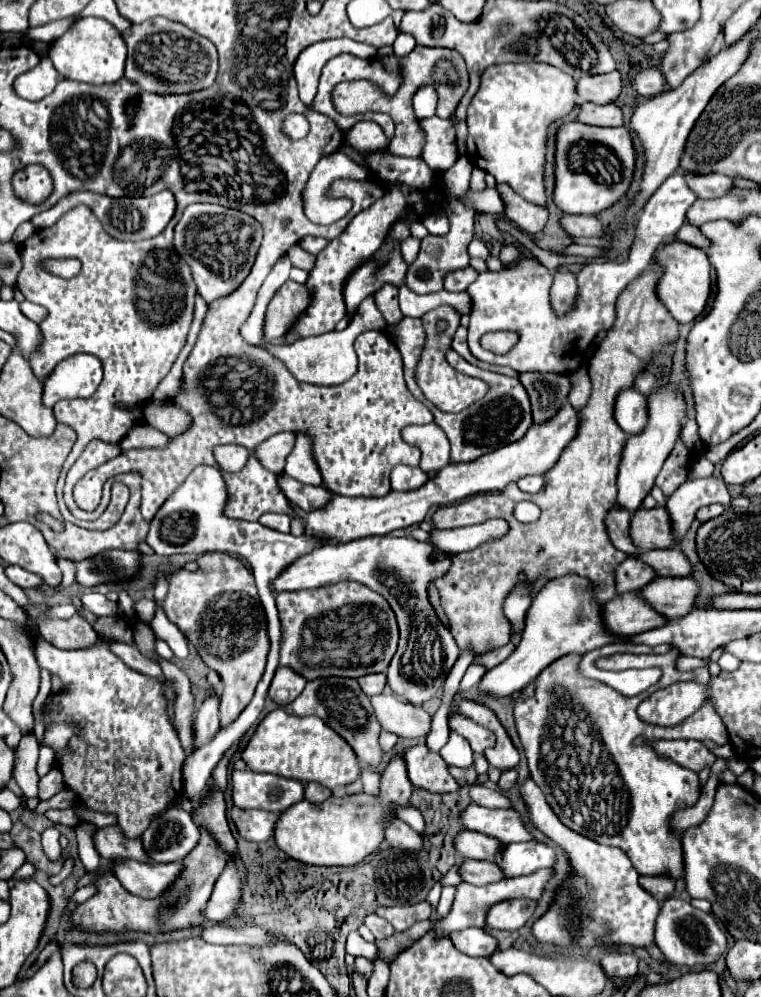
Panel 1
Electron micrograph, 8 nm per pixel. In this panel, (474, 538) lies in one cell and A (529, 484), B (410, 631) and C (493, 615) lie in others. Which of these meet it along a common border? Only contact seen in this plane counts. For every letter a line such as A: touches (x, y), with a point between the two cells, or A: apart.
A: apart
B: touches (441, 549)
C: touches (474, 524)

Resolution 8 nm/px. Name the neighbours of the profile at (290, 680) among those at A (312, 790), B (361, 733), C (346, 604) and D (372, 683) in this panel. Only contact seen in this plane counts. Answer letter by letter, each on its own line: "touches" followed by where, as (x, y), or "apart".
A: apart
B: touches (300, 692)
C: touches (294, 671)
D: apart

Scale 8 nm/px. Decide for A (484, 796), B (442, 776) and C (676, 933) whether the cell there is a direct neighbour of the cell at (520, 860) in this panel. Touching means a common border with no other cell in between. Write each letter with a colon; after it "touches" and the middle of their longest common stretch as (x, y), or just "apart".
A: apart
B: apart
C: apart

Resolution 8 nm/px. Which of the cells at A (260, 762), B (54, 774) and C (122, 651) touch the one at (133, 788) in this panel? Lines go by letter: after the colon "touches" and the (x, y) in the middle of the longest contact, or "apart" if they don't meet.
A: apart
B: touches (62, 773)
C: touches (129, 666)

